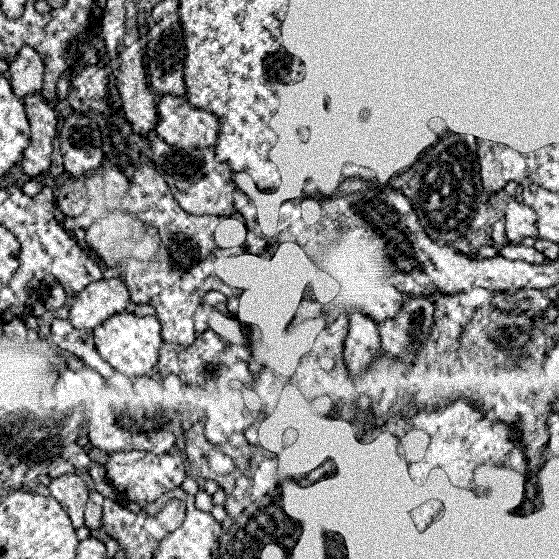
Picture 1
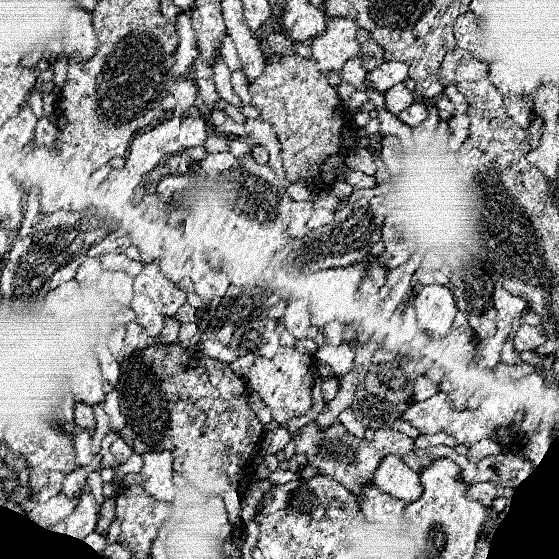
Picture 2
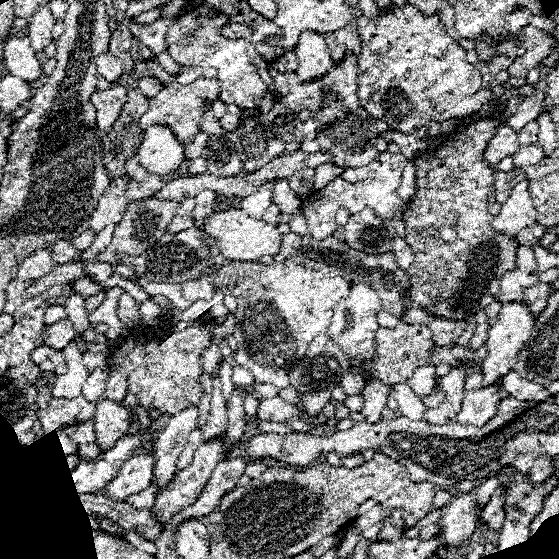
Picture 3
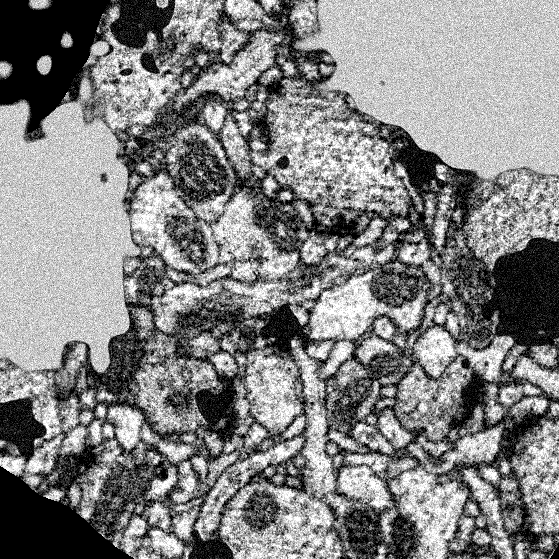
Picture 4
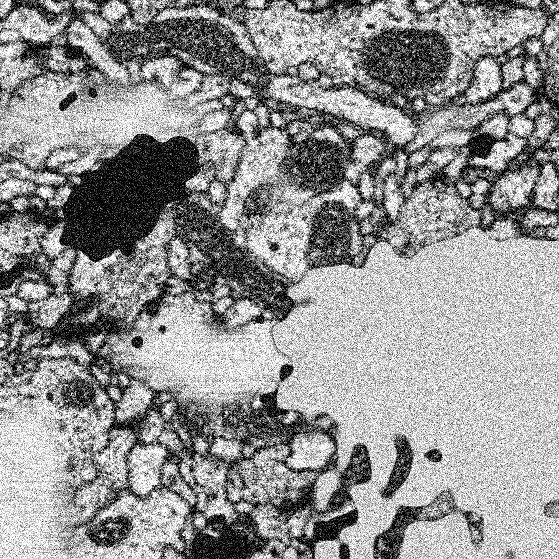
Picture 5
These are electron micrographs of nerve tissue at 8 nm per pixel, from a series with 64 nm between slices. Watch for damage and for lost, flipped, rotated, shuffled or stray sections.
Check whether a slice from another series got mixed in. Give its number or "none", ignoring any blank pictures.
1

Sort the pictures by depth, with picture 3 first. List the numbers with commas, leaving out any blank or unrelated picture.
3, 2, 5, 4

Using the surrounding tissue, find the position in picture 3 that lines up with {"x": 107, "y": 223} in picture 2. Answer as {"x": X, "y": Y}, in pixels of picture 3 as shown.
{"x": 393, "y": 440}

